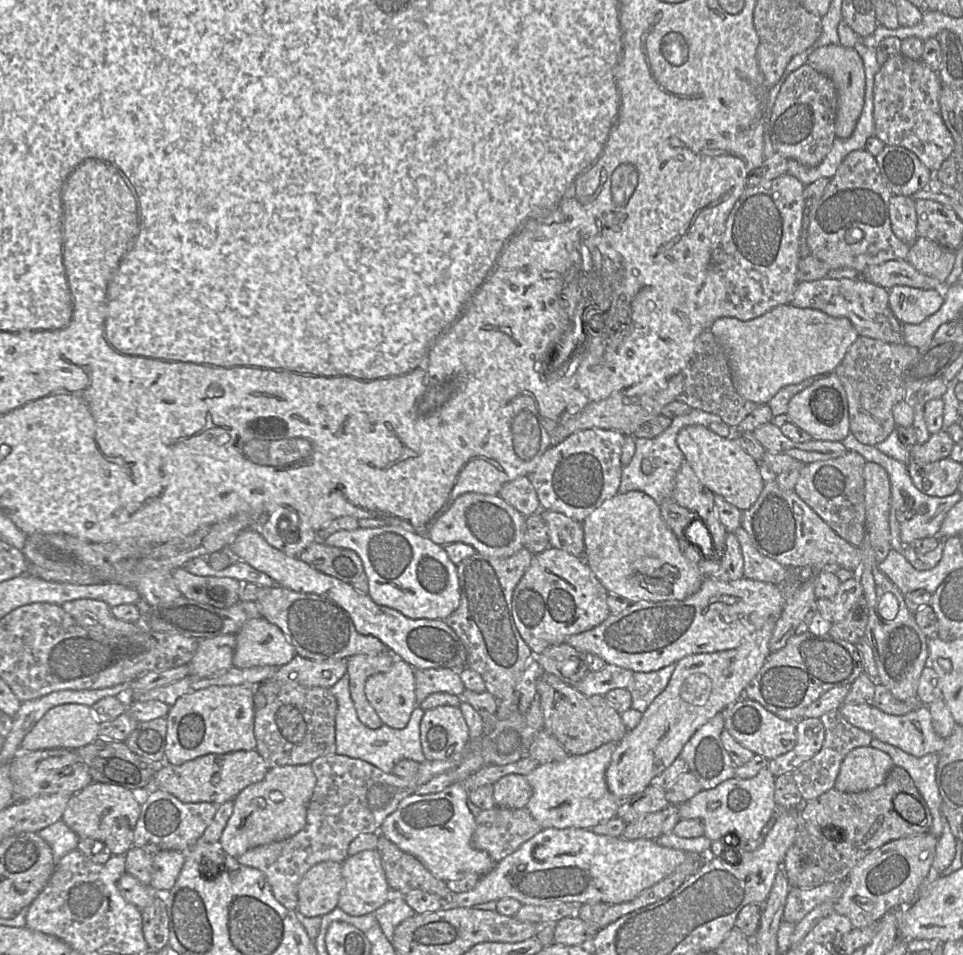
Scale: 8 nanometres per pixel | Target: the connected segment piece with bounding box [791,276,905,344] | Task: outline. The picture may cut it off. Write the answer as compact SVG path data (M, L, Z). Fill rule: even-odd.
M826 276L813 281L799 282L791 304L799 308L820 310L832 317L848 318L859 336L890 344L905 343L903 324L889 306L889 290L864 279L832 279Z

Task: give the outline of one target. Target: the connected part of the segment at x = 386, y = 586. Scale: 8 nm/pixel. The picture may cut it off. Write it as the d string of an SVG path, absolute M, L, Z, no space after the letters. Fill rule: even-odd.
M384 525L376 528L340 530L324 540L329 546L346 548L355 551L362 560L364 573L368 578L368 595L382 606L399 611L410 619L444 620L459 606L461 592L457 566L449 559L443 546L440 546L427 535L418 535L399 526Z

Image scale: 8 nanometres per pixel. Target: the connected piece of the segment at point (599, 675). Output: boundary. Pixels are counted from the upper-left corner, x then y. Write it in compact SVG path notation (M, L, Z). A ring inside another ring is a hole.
M606 664L599 671L589 671L574 687L585 695L602 695L615 688L626 688L634 672L616 665Z

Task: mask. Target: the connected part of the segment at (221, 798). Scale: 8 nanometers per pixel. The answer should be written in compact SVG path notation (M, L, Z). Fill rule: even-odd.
M256 750L206 754L180 765L163 764L143 788L150 792L162 790L171 793L184 803L209 802L220 805L233 800L249 785L261 781L268 770L268 765Z

